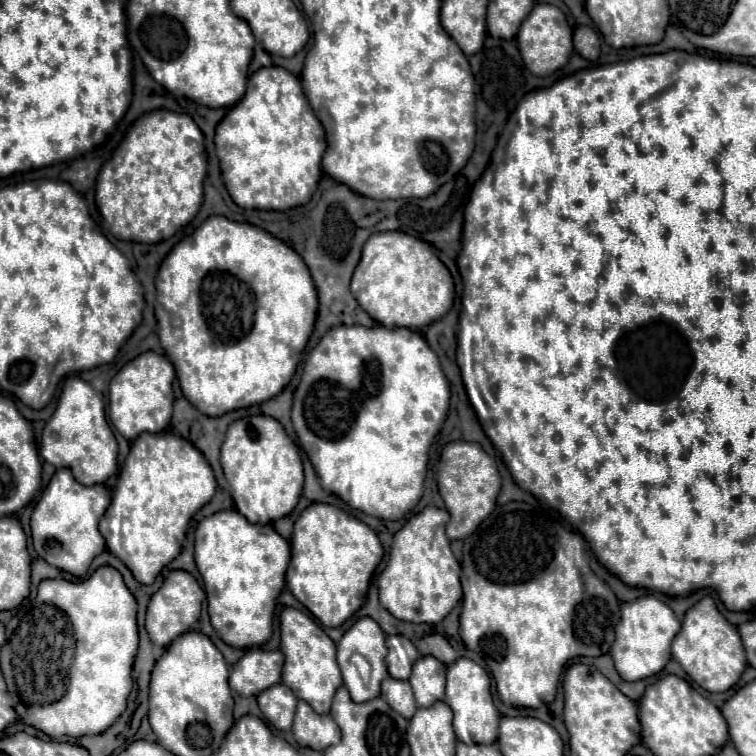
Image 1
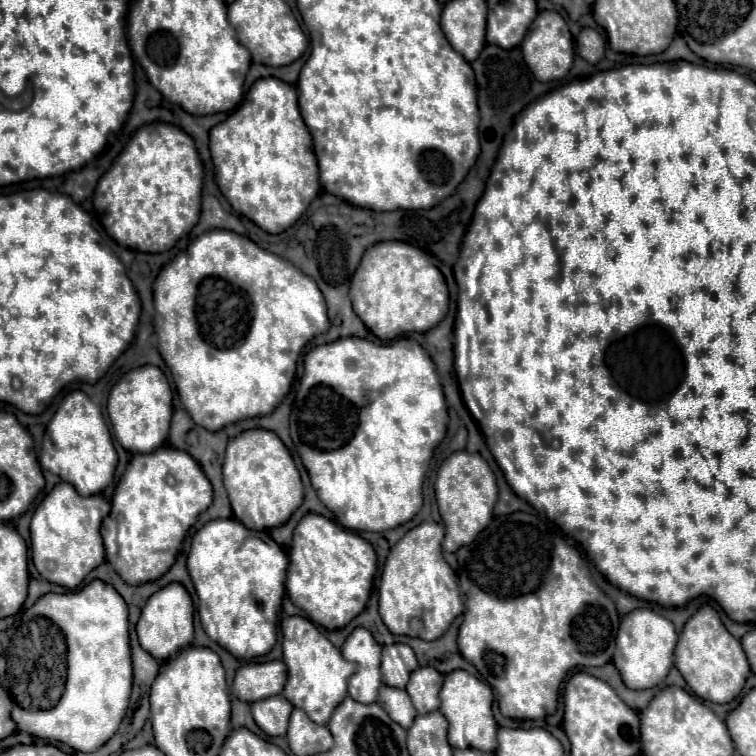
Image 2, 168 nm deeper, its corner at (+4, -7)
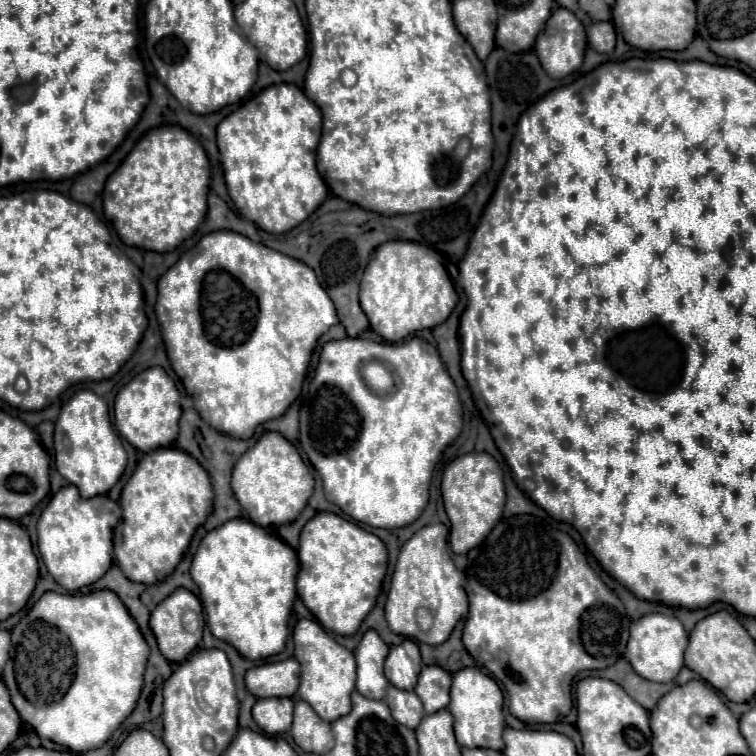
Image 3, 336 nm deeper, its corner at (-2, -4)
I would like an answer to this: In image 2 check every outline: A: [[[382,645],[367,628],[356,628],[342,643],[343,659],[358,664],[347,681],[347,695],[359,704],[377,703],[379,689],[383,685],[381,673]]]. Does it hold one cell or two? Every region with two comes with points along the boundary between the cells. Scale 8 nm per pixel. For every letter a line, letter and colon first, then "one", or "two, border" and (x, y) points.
A: one

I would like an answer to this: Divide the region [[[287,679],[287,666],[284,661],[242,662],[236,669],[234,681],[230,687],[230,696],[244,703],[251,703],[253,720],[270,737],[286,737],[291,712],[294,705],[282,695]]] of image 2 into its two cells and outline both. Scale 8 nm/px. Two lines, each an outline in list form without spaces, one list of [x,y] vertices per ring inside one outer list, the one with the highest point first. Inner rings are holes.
[[[284,661],[242,662],[236,669],[230,696],[244,703],[253,703],[281,694],[287,679]]]
[[[282,693],[251,703],[253,720],[270,737],[286,737],[293,709]]]

